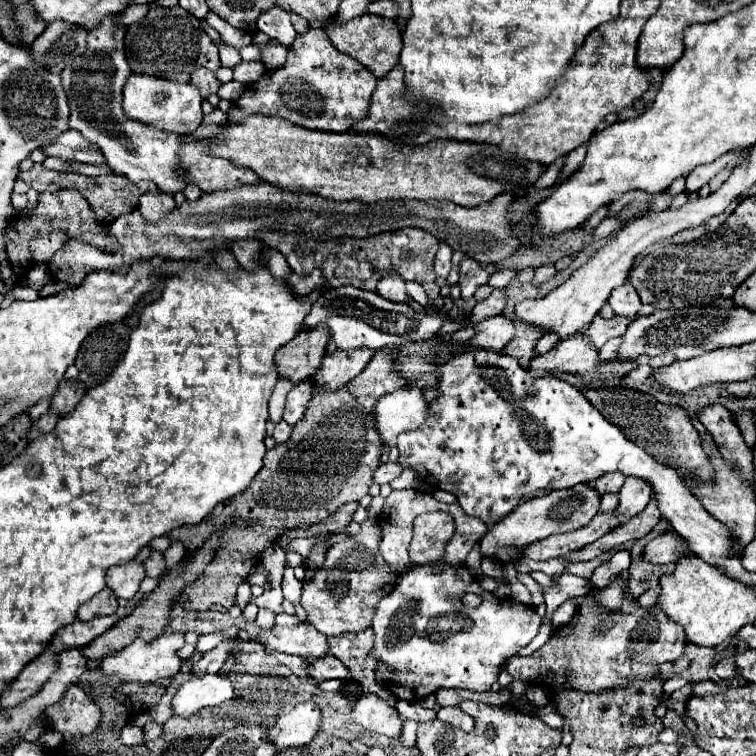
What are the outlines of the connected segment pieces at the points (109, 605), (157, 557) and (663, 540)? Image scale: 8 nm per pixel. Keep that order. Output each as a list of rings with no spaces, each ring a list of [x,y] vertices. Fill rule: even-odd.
[[[103,588],[99,594],[95,594],[89,602],[85,602],[79,608],[77,618],[79,620],[91,620],[95,616],[115,614],[115,610],[117,610],[117,596],[109,588]]]
[[[157,550],[151,552],[151,556],[145,562],[145,572],[147,572],[147,576],[153,576],[153,578],[159,578],[165,572],[163,552],[157,552]]]
[[[665,532],[659,538],[651,540],[645,546],[645,558],[653,564],[667,564],[667,562],[677,562],[685,552],[691,552],[689,542],[681,538],[677,532]]]

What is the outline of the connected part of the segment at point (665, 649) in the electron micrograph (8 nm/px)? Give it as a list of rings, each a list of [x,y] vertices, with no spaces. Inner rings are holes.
[[[619,574],[613,576],[609,584],[623,584],[623,606],[619,610],[607,614],[595,602],[595,598],[587,594],[567,626],[557,628],[553,638],[531,656],[515,654],[513,658],[509,658],[505,662],[505,670],[515,680],[521,678],[523,682],[535,682],[535,684],[545,682],[551,686],[565,686],[579,692],[601,692],[605,688],[627,686],[627,682],[635,678],[650,680],[659,675],[659,672],[655,671],[656,665],[675,662],[683,654],[687,644],[681,626],[669,622],[669,618],[665,618],[665,612],[659,606],[651,608],[639,606],[635,596],[631,596],[629,592],[629,582]],[[601,614],[607,614],[613,624],[605,634],[591,636],[591,630]],[[541,670],[553,670],[553,682],[543,680]]]

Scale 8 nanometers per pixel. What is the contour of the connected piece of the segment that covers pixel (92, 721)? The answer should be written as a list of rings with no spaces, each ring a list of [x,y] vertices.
[[[73,684],[65,690],[57,704],[45,708],[43,716],[49,722],[49,728],[59,732],[65,740],[63,744],[67,744],[97,730],[101,722],[101,708],[83,692],[79,684]]]

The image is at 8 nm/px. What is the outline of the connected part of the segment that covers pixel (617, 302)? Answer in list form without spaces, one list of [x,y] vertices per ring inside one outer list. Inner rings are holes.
[[[627,280],[623,286],[615,288],[609,296],[609,304],[613,308],[615,314],[619,316],[627,316],[627,318],[635,318],[637,310],[641,308],[641,300],[637,290],[633,290],[633,284]]]

